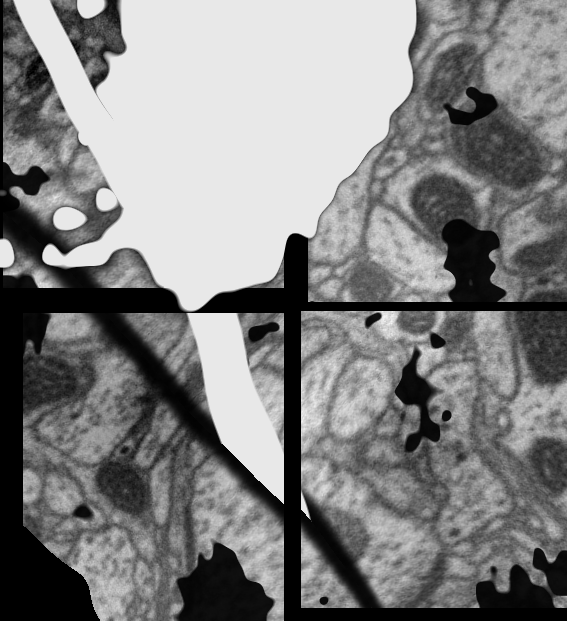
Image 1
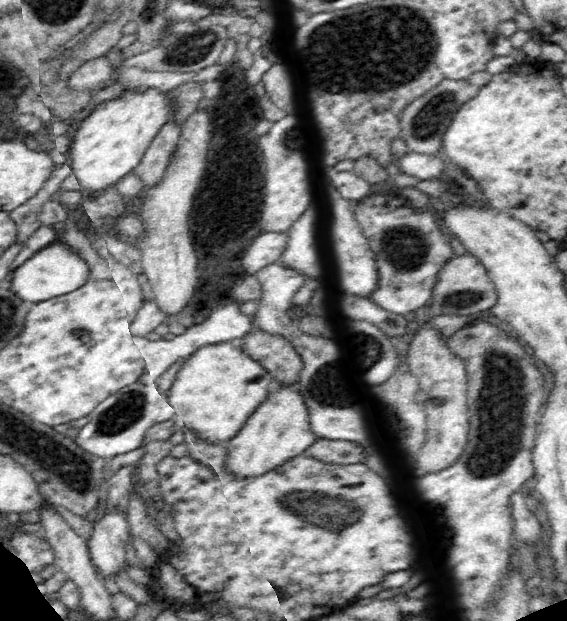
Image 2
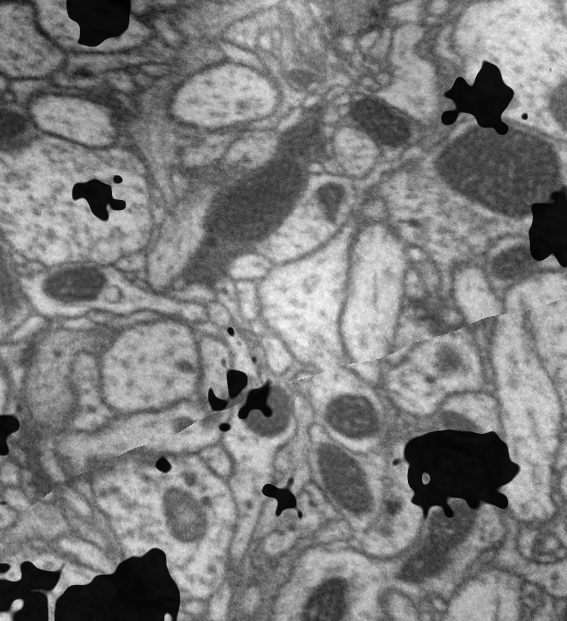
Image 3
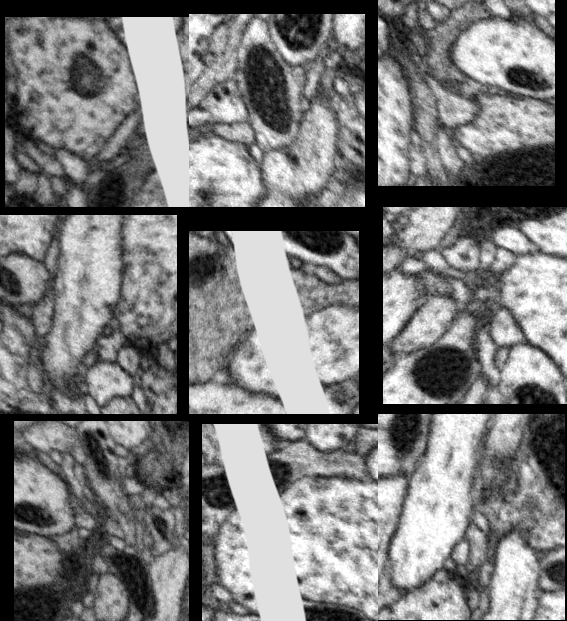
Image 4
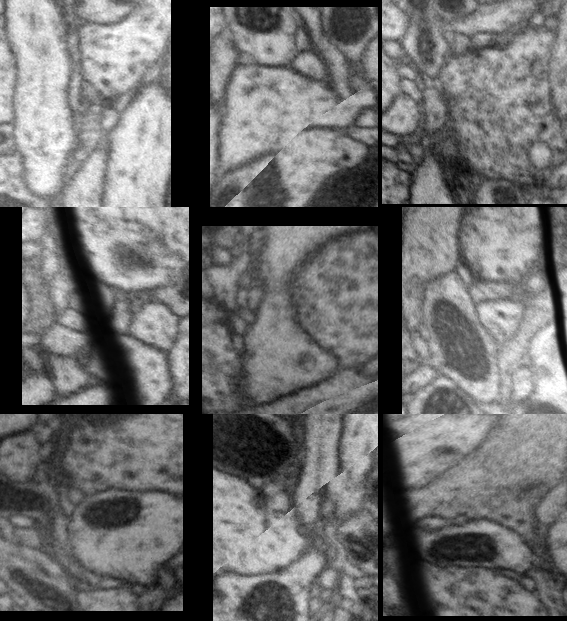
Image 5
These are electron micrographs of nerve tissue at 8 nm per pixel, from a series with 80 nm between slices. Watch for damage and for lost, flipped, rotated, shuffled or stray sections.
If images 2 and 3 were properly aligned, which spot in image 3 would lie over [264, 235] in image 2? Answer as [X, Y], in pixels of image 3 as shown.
[261, 252]

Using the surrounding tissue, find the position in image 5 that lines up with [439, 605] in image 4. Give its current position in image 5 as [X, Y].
[117, 68]

